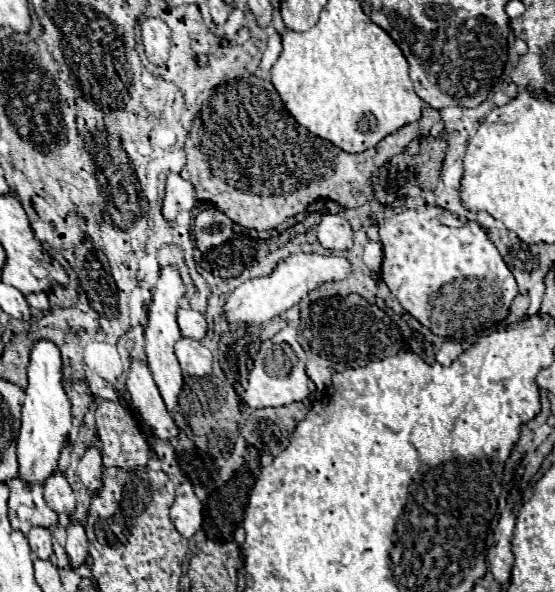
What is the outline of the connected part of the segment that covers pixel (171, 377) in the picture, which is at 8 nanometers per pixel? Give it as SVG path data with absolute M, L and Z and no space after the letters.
M174 265L162 267L160 269L160 277L156 283L156 291L152 297L152 305L148 311L148 325L144 329L146 335L146 355L148 355L148 367L154 375L154 381L160 389L160 395L168 407L168 411L174 411L176 403L178 403L178 393L184 385L182 371L180 371L180 363L174 355L174 343L182 337L178 323L176 323L176 311L178 311L178 301L186 295L186 287L182 283L182 277L178 273L178 269Z

